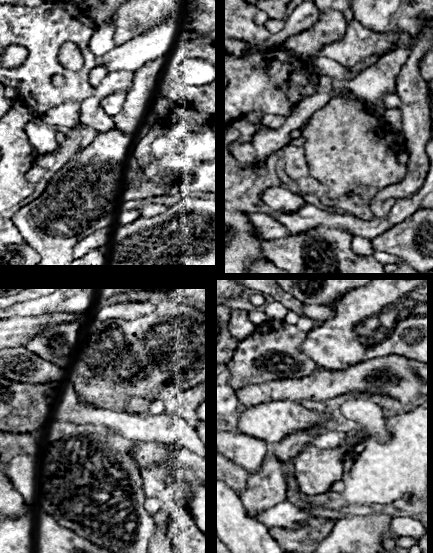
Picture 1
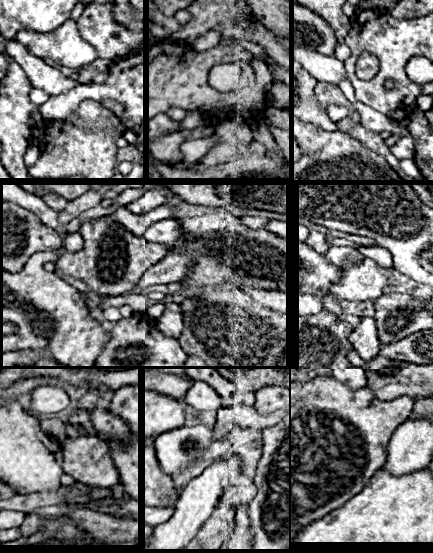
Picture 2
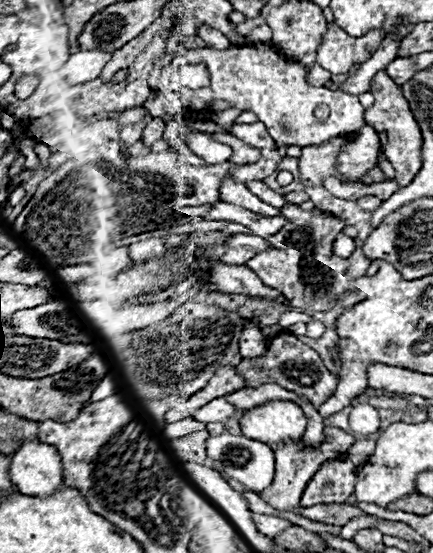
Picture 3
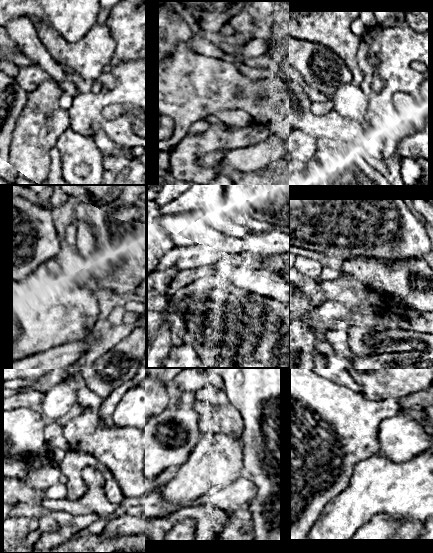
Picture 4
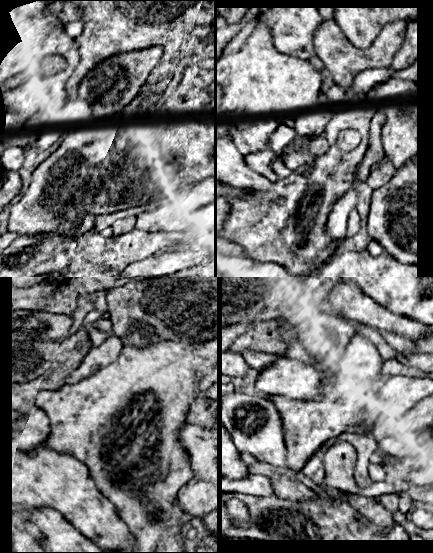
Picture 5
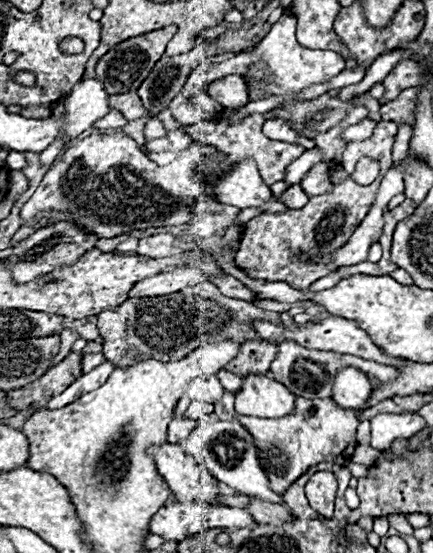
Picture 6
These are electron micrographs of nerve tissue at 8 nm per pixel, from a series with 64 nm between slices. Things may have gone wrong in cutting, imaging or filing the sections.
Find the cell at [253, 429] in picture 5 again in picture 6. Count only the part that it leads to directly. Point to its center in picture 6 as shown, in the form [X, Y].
[230, 452]

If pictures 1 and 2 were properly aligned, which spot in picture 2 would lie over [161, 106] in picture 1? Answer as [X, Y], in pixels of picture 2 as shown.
[258, 112]

